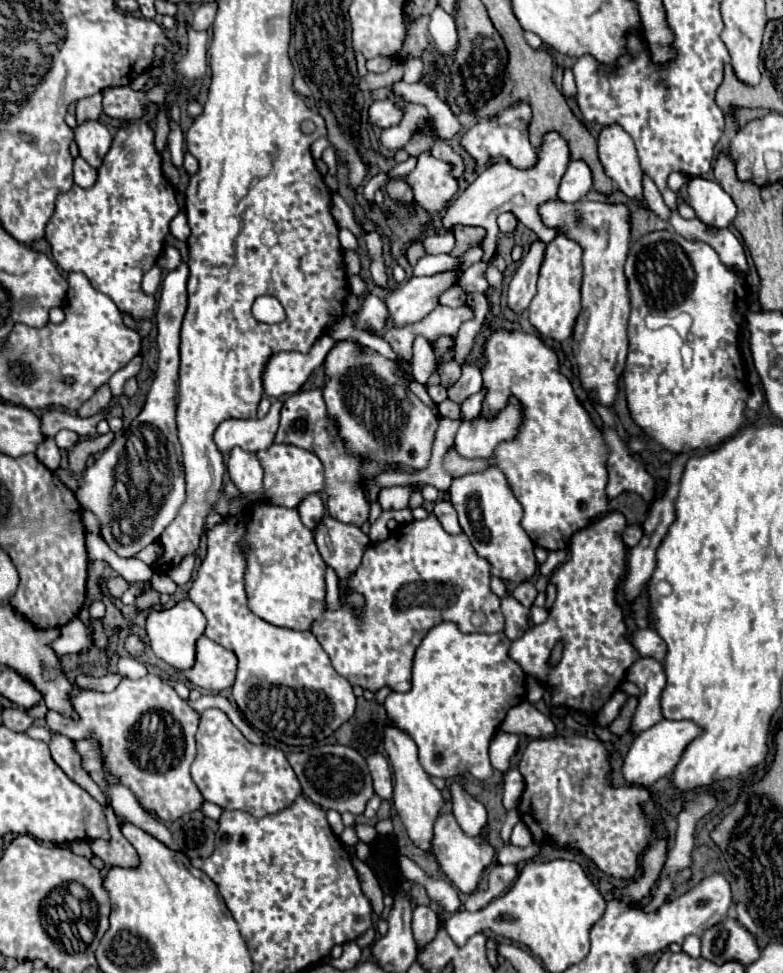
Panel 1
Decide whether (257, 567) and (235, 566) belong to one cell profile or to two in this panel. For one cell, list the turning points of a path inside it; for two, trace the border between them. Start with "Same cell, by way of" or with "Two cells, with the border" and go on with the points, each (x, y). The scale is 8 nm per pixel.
Two cells, with the border (249, 516), (246, 540), (251, 546), (251, 550), (248, 554), (248, 565), (244, 578), (246, 592), (248, 593), (248, 608), (256, 616), (266, 621)

